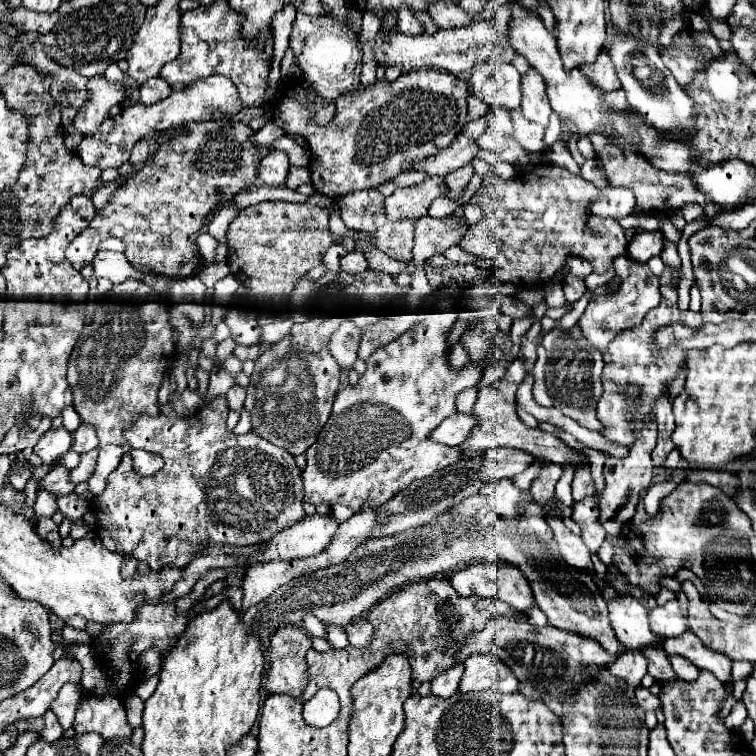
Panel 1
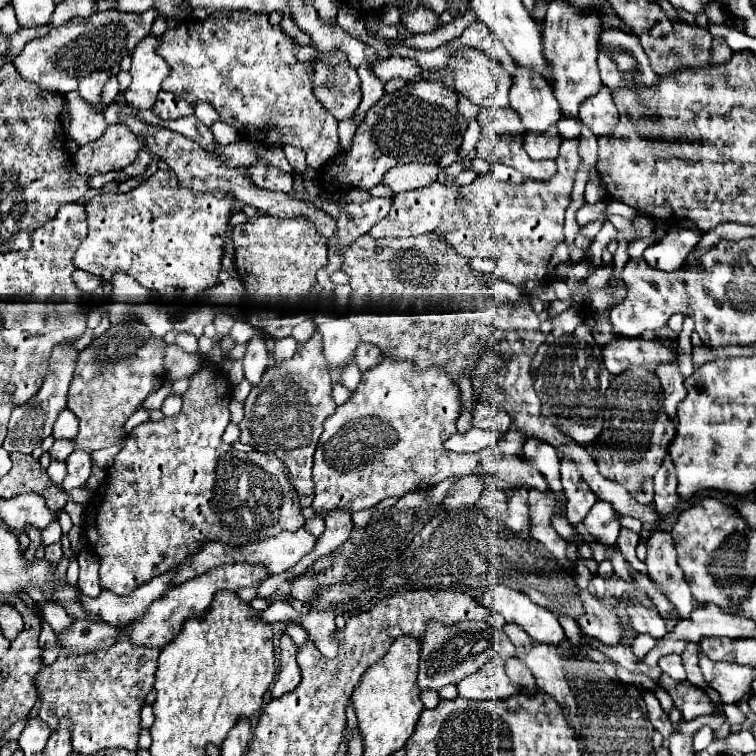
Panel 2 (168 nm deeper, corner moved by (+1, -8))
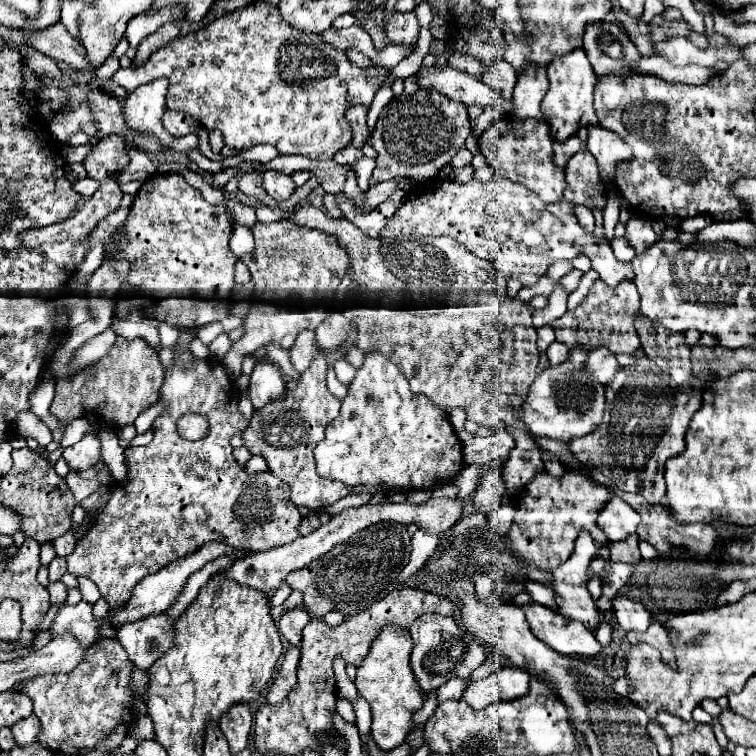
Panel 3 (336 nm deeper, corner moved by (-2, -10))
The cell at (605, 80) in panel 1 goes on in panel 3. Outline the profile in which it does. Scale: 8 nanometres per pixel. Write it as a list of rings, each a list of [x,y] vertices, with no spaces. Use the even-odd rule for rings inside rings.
[[[590,124],[588,128],[588,150],[598,160],[600,176],[608,182],[614,178],[614,166],[622,160],[632,158],[632,148],[622,142],[616,132],[602,128],[600,124]]]

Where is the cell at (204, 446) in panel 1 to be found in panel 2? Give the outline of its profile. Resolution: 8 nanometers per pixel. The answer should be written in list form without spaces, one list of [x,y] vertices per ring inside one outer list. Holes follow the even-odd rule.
[[[203,362],[203,366],[189,378],[189,388],[183,394],[183,408],[177,416],[173,418],[163,418],[159,422],[143,422],[139,424],[125,440],[125,446],[121,448],[121,452],[113,458],[111,468],[107,470],[107,476],[103,480],[103,484],[95,490],[89,506],[87,506],[87,518],[85,518],[85,536],[89,546],[93,548],[93,552],[99,558],[99,584],[101,590],[109,590],[113,594],[119,596],[127,596],[131,594],[131,590],[135,590],[137,586],[149,582],[151,578],[165,574],[167,570],[173,570],[175,566],[179,566],[187,556],[191,556],[193,552],[199,550],[199,546],[203,546],[205,542],[223,542],[223,544],[231,544],[231,546],[243,546],[247,542],[259,542],[263,538],[269,536],[277,536],[281,532],[295,532],[305,524],[305,518],[301,514],[301,504],[299,504],[299,496],[295,494],[295,488],[291,486],[291,478],[287,478],[287,470],[283,466],[283,462],[279,462],[279,458],[275,458],[273,454],[263,454],[263,452],[239,452],[233,446],[225,444],[221,440],[227,422],[229,422],[229,402],[231,402],[233,394],[231,394],[231,386],[229,386],[229,378],[227,374],[219,368],[219,364],[215,362]]]

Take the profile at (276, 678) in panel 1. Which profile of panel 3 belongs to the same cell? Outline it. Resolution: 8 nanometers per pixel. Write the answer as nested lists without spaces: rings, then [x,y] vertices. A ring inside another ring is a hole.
[[[290,646],[286,650],[286,654],[284,654],[284,660],[282,660],[280,668],[278,668],[278,676],[276,676],[274,684],[270,686],[270,690],[266,694],[268,704],[280,704],[290,694],[290,690],[296,684],[298,660],[300,660],[300,648],[298,646]]]

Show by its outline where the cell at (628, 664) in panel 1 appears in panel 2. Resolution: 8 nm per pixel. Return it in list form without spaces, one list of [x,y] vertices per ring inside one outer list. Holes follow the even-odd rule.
[[[709,604],[707,608],[693,610],[687,620],[681,620],[673,632],[657,640],[657,646],[641,660],[649,666],[657,666],[657,660],[663,654],[683,654],[685,646],[689,642],[699,644],[705,636],[727,636],[727,638],[741,638],[749,636],[751,638],[751,626],[747,618],[729,618],[727,614],[721,612],[719,606]]]

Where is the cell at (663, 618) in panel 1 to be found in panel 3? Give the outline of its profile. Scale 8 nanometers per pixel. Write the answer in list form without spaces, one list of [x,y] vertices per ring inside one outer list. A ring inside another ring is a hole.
[[[614,596],[612,608],[616,610],[618,624],[622,626],[624,632],[632,632],[632,630],[646,632],[652,622],[652,614],[640,602],[634,602],[626,596]]]

